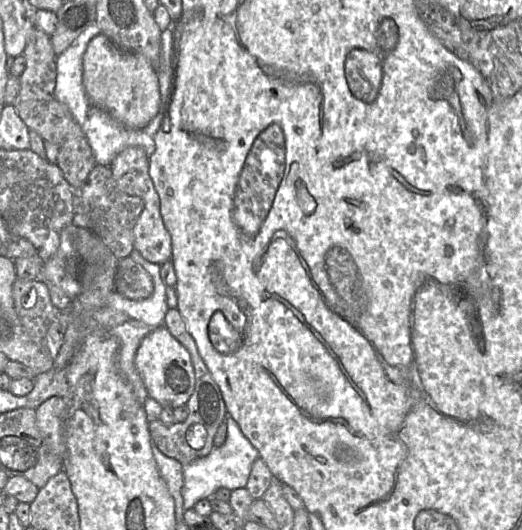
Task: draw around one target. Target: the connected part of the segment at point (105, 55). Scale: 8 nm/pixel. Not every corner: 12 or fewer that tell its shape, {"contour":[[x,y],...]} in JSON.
{"contour":[[102,33],[84,52],[92,104],[130,128],[160,107],[144,56]]}

